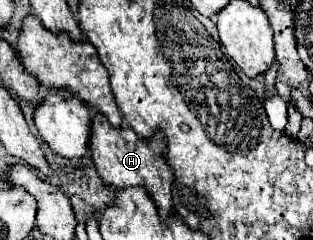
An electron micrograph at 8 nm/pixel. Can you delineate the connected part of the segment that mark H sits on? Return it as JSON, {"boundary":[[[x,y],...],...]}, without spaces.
{"boundary":[[[100,113],[94,117],[90,151],[92,151],[92,161],[96,165],[100,179],[106,185],[112,185],[114,189],[144,187],[154,201],[154,205],[160,213],[160,219],[168,219],[170,215],[174,215],[174,205],[172,205],[172,195],[170,195],[170,185],[174,181],[174,173],[164,157],[164,149],[166,149],[164,135],[160,131],[150,141],[142,141],[132,129],[128,129],[128,127],[114,129],[106,121],[106,117]]]}

